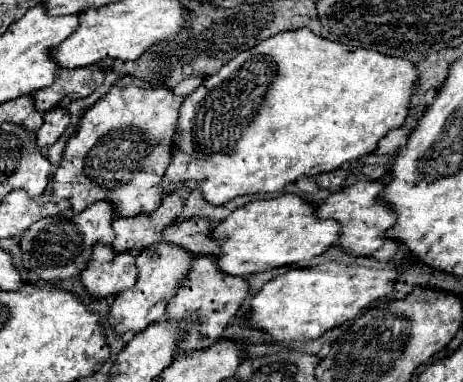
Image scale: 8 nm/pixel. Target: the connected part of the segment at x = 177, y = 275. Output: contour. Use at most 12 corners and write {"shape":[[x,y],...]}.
{"shape":[[171,242],[143,248],[137,284],[111,304],[115,334],[163,320],[195,254]]}

